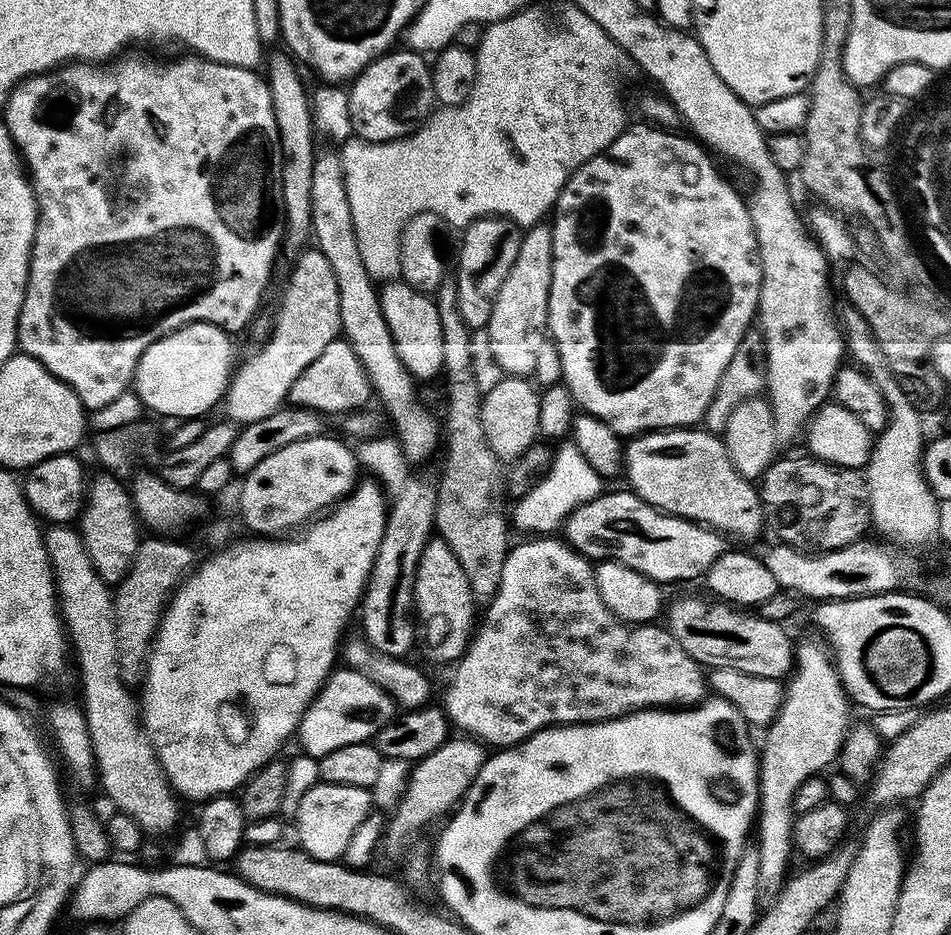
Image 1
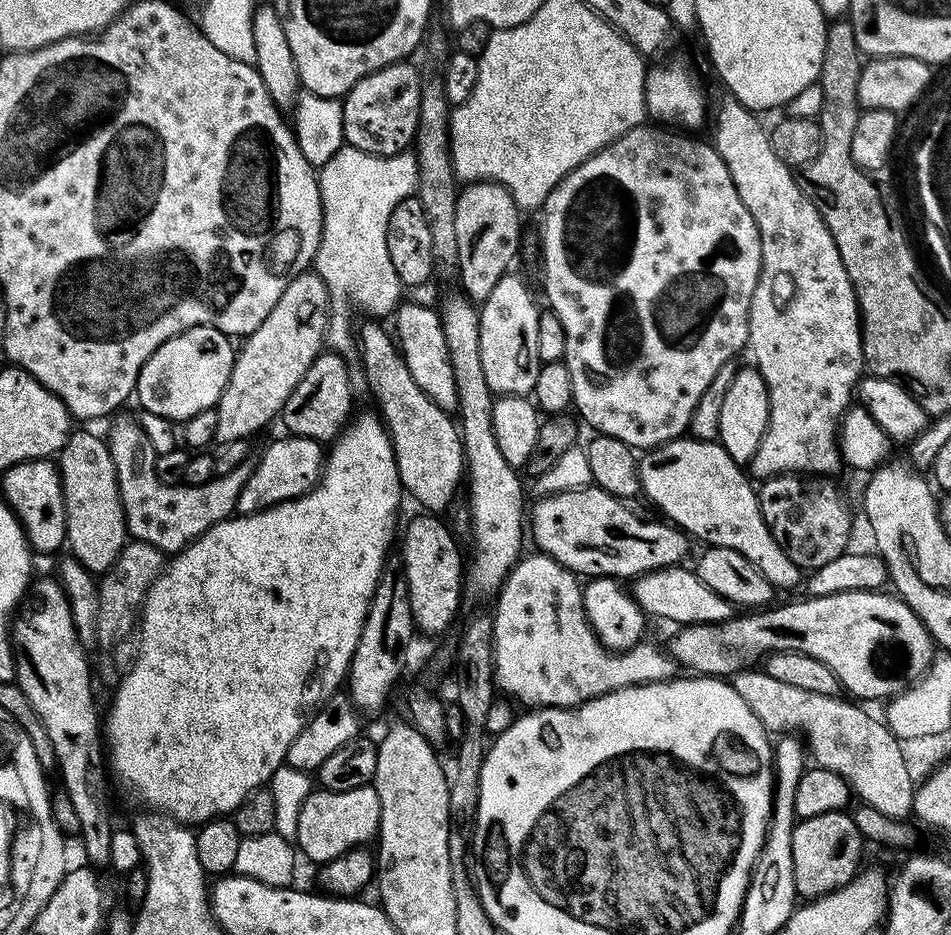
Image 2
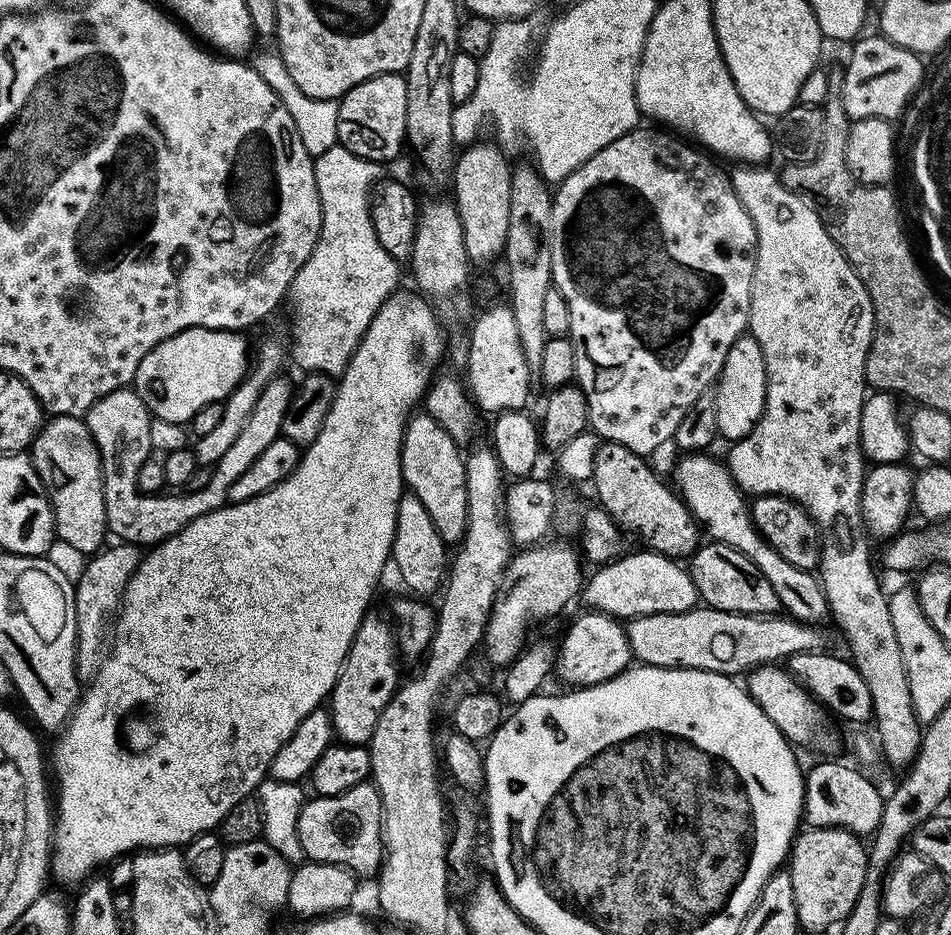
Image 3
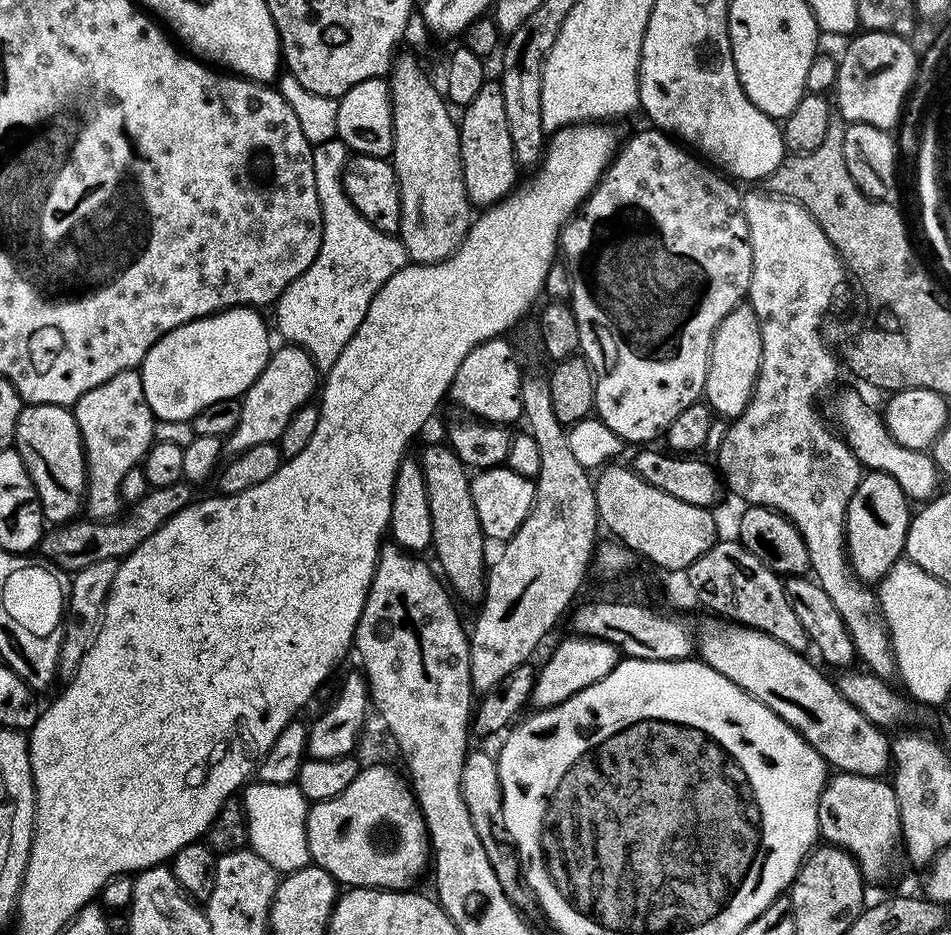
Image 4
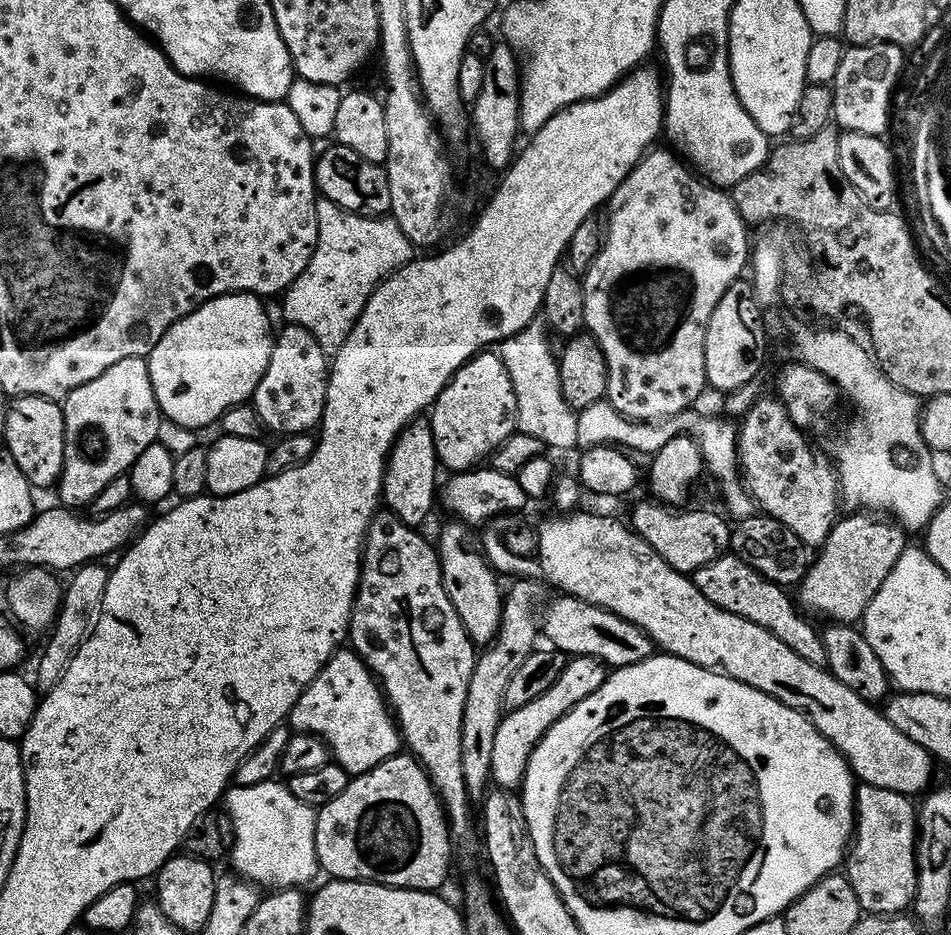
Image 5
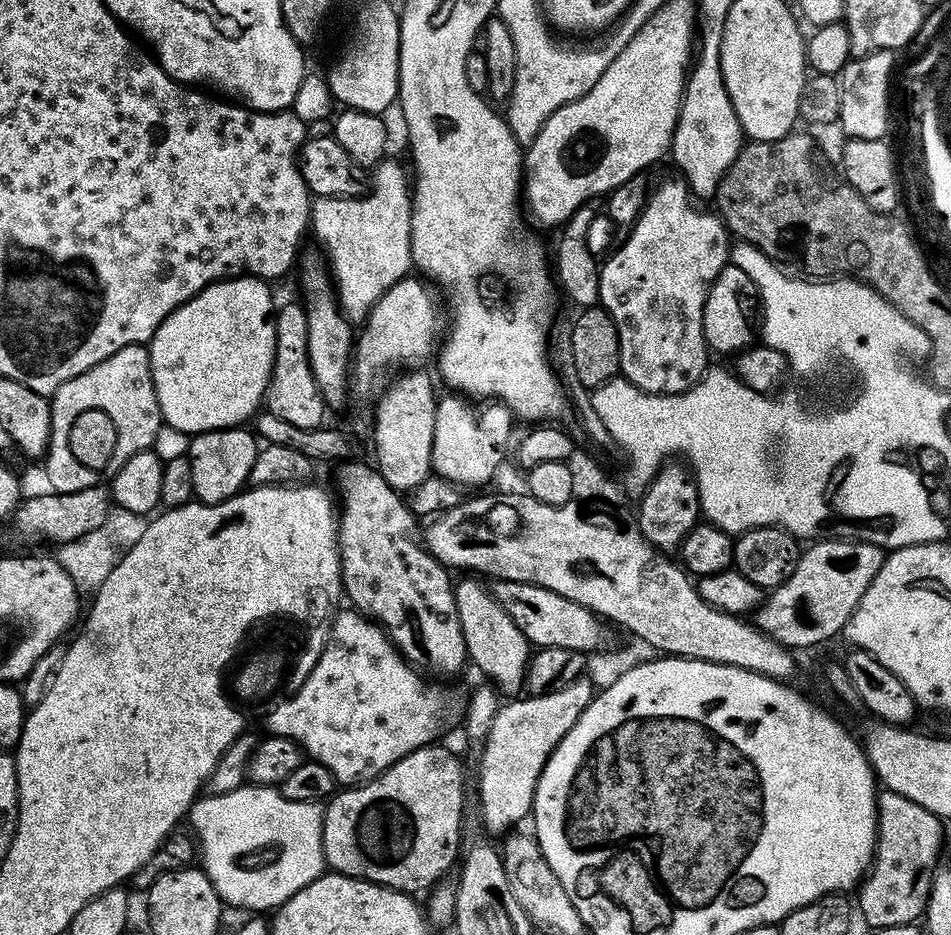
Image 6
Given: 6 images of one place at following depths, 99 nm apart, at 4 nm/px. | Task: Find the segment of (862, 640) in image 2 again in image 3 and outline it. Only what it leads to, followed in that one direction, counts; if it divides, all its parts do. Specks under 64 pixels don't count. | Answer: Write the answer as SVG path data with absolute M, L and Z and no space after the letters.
M699 607L629 619L626 631L633 657L641 665L653 668L693 668L699 672L716 672L719 676L736 678L739 672L747 673L755 666L787 661L794 654L813 647L813 629L787 615L747 616L741 612Z

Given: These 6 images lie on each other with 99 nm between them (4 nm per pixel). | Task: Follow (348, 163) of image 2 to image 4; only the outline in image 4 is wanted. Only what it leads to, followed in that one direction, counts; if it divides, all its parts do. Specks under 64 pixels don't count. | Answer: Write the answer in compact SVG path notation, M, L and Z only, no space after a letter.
M338 138L323 141L312 149L312 165L314 166L314 186L318 190L320 213L324 219L322 242L314 262L308 269L282 293L274 305L276 311L276 328L285 336L289 345L306 350L315 362L317 369L327 370L338 362L338 354L354 338L358 326L362 326L362 318L366 318L366 310L370 310L370 302L378 290L395 274L398 261L392 257L393 237L387 232L380 232L374 226L365 224L364 216L350 202L344 193L342 173L350 159L349 148Z

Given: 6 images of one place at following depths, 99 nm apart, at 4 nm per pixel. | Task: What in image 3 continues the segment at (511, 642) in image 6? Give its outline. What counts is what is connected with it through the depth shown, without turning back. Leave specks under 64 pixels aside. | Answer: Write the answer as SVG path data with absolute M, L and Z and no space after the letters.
M416 414L409 419L408 425L404 427L404 441L400 451L404 483L407 491L416 496L418 502L422 502L422 506L426 506L426 511L430 513L430 522L434 522L434 530L438 530L438 534L448 546L459 545L468 530L468 495L464 461L461 445L456 444L454 438L450 438L450 434L446 434L446 430L442 430L442 426L434 422L434 418L426 414Z

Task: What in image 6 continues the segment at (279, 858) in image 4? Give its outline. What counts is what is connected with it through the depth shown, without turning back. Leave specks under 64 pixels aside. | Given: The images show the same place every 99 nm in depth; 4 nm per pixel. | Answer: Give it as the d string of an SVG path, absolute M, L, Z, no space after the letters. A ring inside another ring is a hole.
M245 786L230 794L205 795L192 806L190 827L198 841L203 871L208 873L225 905L249 908L252 914L268 914L298 894L298 890L325 875L324 808L320 804L290 802L275 787ZM266 842L286 846L278 864L264 866L256 872L244 872L234 864L240 850Z

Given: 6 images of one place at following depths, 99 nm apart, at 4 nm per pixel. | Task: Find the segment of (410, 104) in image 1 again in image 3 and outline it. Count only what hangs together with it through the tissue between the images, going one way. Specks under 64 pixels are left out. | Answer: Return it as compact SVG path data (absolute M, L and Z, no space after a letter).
M383 72L353 88L339 101L337 138L346 150L367 160L392 160L406 148L406 82L403 75Z

